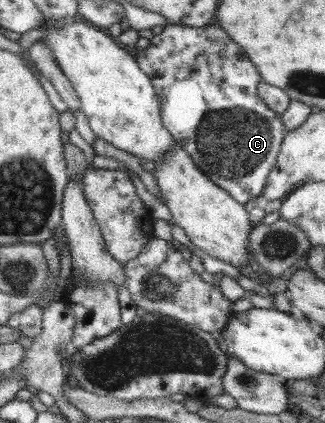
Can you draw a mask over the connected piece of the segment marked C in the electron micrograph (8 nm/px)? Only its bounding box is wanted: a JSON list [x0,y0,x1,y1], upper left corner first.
[136,20,286,204]

